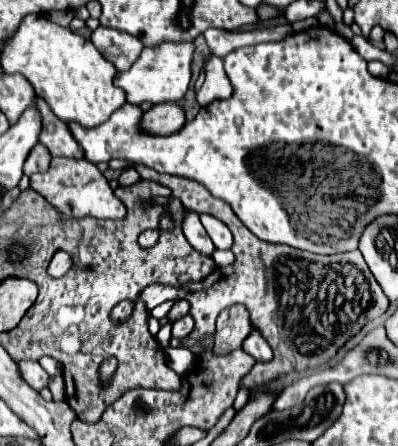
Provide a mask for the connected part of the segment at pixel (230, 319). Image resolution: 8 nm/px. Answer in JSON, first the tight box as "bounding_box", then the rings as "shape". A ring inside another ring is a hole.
{"bounding_box":[214,305,250,355],"shape":[[[232,305],[220,311],[216,319],[216,335],[214,335],[214,353],[226,355],[242,345],[242,341],[250,335],[250,315],[246,307]]]}

